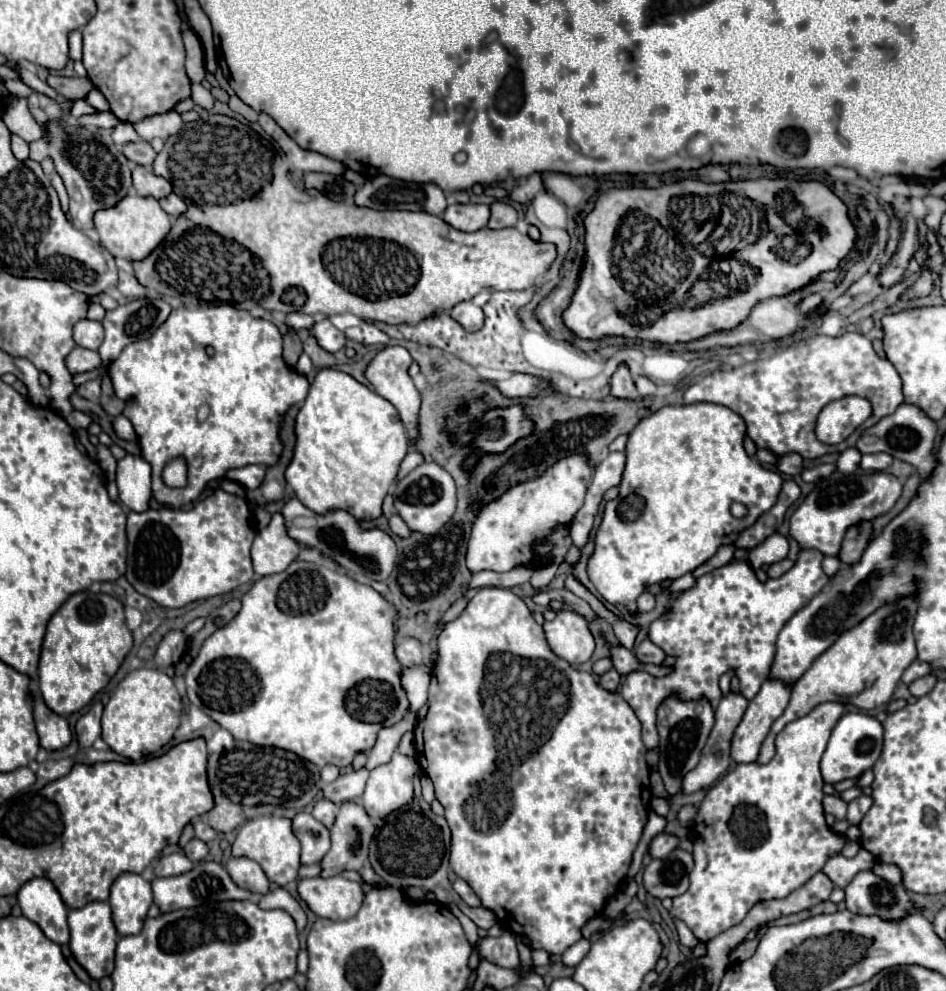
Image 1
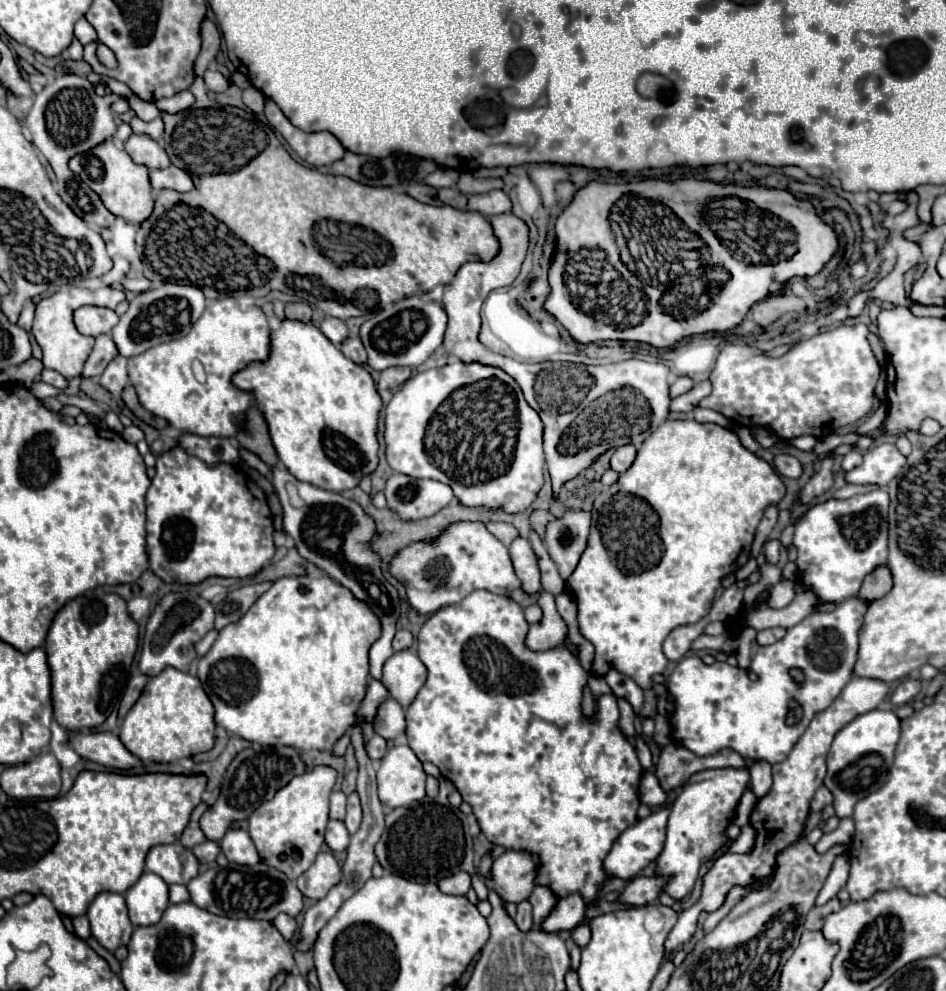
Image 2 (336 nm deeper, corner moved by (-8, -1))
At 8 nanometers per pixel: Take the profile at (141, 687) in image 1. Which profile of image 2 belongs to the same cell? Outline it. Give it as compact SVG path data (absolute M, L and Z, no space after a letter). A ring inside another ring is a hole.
M175 667L163 669L153 677L139 701L131 707L123 719L119 739L123 745L143 761L177 761L181 757L191 757L205 753L215 745L215 709L203 691L197 677L183 673Z

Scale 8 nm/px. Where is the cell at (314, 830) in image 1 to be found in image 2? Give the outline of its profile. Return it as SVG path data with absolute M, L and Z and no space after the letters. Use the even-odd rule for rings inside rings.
M331 819L327 825L327 833L325 833L325 843L329 845L329 849L331 851L345 851L349 845L349 839L351 839L351 835L349 835L345 823Z

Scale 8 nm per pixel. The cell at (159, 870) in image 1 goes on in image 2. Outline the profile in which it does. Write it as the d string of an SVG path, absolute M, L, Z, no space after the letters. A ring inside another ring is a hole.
M171 843L151 847L145 859L145 869L163 877L165 883L187 885L193 877L197 877L199 863L191 849L179 843Z

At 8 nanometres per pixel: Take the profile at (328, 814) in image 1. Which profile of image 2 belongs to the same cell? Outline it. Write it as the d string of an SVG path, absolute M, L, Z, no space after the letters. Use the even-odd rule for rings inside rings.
M343 791L331 793L331 813L329 813L331 819L343 819L345 817L345 801L347 801L347 797Z

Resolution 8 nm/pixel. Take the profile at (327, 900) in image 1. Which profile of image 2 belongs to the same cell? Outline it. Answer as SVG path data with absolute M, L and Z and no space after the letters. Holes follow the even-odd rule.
M321 851L315 863L305 873L299 875L297 885L305 897L317 901L323 899L329 893L329 889L339 883L339 879L341 879L341 867L337 859L329 851Z

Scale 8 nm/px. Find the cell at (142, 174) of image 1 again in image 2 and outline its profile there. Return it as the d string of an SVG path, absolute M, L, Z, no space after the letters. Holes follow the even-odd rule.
M131 133L131 137L125 141L125 151L129 153L129 157L135 163L147 165L149 169L163 169L163 167L171 165L165 149L149 135Z

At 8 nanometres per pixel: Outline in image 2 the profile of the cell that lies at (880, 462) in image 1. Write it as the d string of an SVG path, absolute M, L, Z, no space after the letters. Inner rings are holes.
M879 443L867 449L863 463L853 471L845 473L845 481L853 485L879 485L887 487L893 477L905 465L905 457L897 451L893 443Z

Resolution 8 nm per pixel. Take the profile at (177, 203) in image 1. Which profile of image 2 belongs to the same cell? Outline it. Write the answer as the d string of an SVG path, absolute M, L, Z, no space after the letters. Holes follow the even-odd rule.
M169 165L165 169L151 169L149 179L155 193L159 193L159 189L175 189L175 191L193 189L193 181L189 173L175 165Z

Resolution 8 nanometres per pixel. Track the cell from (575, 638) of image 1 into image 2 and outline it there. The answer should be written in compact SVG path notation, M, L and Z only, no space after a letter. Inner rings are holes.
M541 591L539 593L538 605L543 612L541 623L533 623L529 627L529 633L525 637L525 645L531 651L545 651L559 643L565 643L567 637L567 625L557 613L555 599L551 593Z

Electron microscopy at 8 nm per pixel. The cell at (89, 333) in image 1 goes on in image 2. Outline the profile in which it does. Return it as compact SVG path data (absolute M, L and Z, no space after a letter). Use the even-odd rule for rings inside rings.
M83 305L73 311L73 321L75 321L75 327L79 333L97 337L101 333L111 333L111 329L117 325L119 317L113 309Z

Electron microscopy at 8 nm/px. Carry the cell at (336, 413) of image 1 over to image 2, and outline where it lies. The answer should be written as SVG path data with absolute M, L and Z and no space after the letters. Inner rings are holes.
M283 319L269 335L271 353L265 361L251 361L247 367L233 373L231 383L253 395L253 401L261 407L269 425L269 435L281 463L287 471L319 489L345 491L359 485L361 477L377 467L377 421L381 409L381 397L375 389L371 375L347 359L313 323Z

